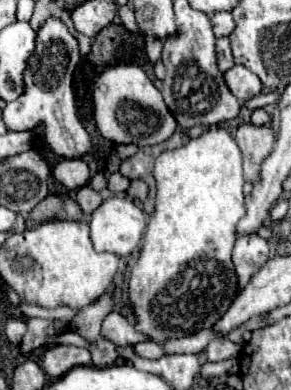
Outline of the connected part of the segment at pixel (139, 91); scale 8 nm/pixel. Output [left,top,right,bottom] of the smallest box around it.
[93,64,177,146]

